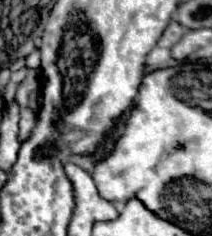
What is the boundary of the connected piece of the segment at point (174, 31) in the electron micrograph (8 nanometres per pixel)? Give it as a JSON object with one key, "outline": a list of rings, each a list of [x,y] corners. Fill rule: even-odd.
{"outline":[[[170,21],[170,25],[166,27],[166,31],[162,33],[162,37],[160,37],[158,45],[160,45],[160,47],[170,49],[174,43],[178,43],[178,41],[182,39],[182,35],[184,35],[184,33],[186,33],[186,29],[184,29],[184,27],[180,27],[180,23]]]}

